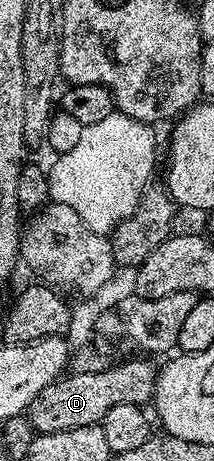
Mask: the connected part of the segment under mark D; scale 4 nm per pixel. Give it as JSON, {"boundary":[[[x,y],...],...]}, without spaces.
{"boundary":[[[153,359],[130,360],[127,364],[111,363],[104,370],[99,372],[74,372],[63,375],[61,378],[53,380],[36,398],[32,398],[30,407],[26,409],[25,416],[32,422],[35,433],[43,432],[63,432],[64,430],[76,430],[80,426],[101,425],[104,414],[112,410],[112,406],[124,406],[125,404],[149,405],[154,399],[154,387],[158,381],[157,363],[153,364]]]}

